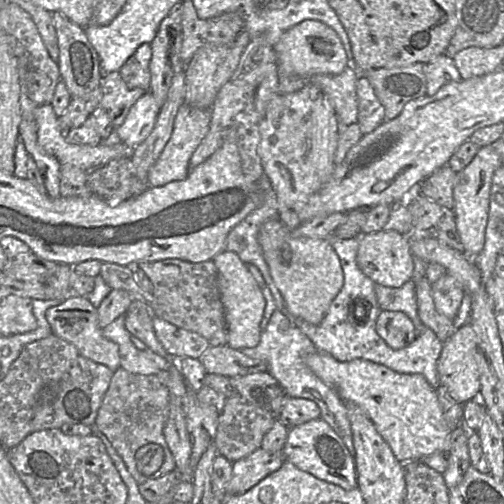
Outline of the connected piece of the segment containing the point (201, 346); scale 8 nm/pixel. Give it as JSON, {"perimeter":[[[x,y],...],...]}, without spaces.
{"perimeter":[[[157,316],[153,317],[155,334],[167,353],[176,359],[200,357],[211,347],[200,334],[180,328]]]}

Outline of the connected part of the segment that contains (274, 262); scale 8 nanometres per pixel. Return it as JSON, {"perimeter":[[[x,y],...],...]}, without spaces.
{"perimeter":[[[276,218],[260,226],[257,239],[289,314],[312,325],[320,324],[344,284],[340,259],[328,239],[293,237],[292,230]]]}

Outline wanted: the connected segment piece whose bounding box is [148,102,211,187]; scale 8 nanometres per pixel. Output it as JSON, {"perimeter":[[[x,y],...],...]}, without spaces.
{"perimeter":[[[184,102],[178,110],[171,137],[163,148],[158,159],[149,171],[150,187],[158,187],[188,177],[190,158],[208,134],[211,122],[211,109],[200,109]]]}

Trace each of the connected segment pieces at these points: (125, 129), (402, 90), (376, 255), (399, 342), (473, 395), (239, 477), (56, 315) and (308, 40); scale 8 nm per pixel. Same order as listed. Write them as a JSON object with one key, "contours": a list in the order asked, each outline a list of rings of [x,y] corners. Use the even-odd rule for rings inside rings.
{"contours":[[[[146,91],[130,108],[123,123],[116,127],[121,142],[133,150],[152,132],[161,105],[151,91]]],[[[413,63],[405,67],[377,68],[362,74],[368,78],[376,96],[384,107],[385,121],[396,118],[407,102],[426,95],[426,77],[423,65],[423,63]]],[[[394,230],[363,234],[359,237],[357,264],[361,271],[374,284],[390,288],[399,288],[410,281],[413,276],[414,261],[410,250],[408,236]]],[[[382,310],[375,327],[379,336],[394,350],[405,348],[418,336],[413,321],[403,312]]],[[[465,324],[456,328],[445,342],[437,362],[440,384],[462,405],[479,399],[480,380],[476,353],[475,331],[470,324]]],[[[262,447],[250,455],[232,462],[232,477],[227,495],[241,495],[261,480],[277,471],[286,461],[283,452],[268,452]]],[[[70,295],[61,304],[50,307],[46,311],[46,319],[53,334],[74,345],[83,357],[106,365],[113,372],[120,368],[119,346],[104,337],[102,328],[98,325],[97,308],[91,304],[87,297]]],[[[304,20],[287,30],[274,47],[277,65],[283,74],[310,77],[315,74],[336,75],[350,63],[338,34],[318,20]]]]}

